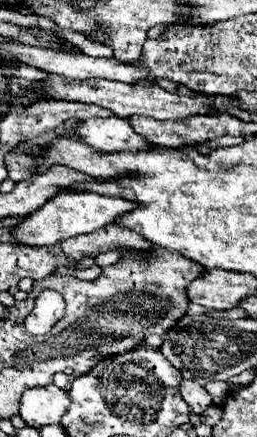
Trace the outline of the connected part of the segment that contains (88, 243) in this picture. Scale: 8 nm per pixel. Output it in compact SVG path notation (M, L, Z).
M108 225L108 227L102 227L94 233L88 233L88 235L78 235L78 237L72 237L72 239L64 239L58 243L62 253L72 259L72 261L80 261L84 257L96 257L104 251L110 251L112 247L128 247L128 249L150 249L150 243L132 233L132 231L126 231L124 227L118 227L118 225Z

